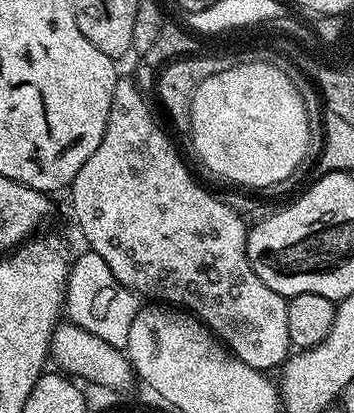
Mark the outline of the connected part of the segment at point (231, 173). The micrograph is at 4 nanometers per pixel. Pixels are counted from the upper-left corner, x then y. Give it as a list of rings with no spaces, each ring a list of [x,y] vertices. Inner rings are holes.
[[[264,62],[238,65],[232,70],[212,74],[212,78],[204,78],[204,82],[200,82],[194,91],[188,139],[194,143],[194,152],[202,159],[203,166],[231,180],[234,183],[231,185],[246,190],[264,190],[284,178],[294,176],[302,168],[302,159],[308,150],[309,133],[308,114],[296,86],[288,74]]]

